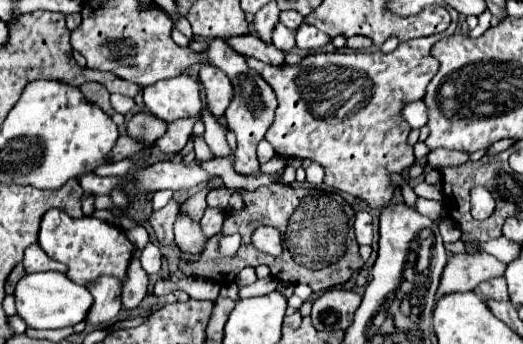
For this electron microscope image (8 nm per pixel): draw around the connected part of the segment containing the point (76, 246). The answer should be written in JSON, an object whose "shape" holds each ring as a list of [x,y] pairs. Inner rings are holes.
{"shape":[[[51,209],[43,215],[39,245],[51,259],[65,263],[69,269],[69,279],[79,285],[87,285],[101,275],[115,275],[121,281],[127,279],[127,265],[131,261],[133,245],[117,227],[95,217],[73,219],[61,209]]]}

